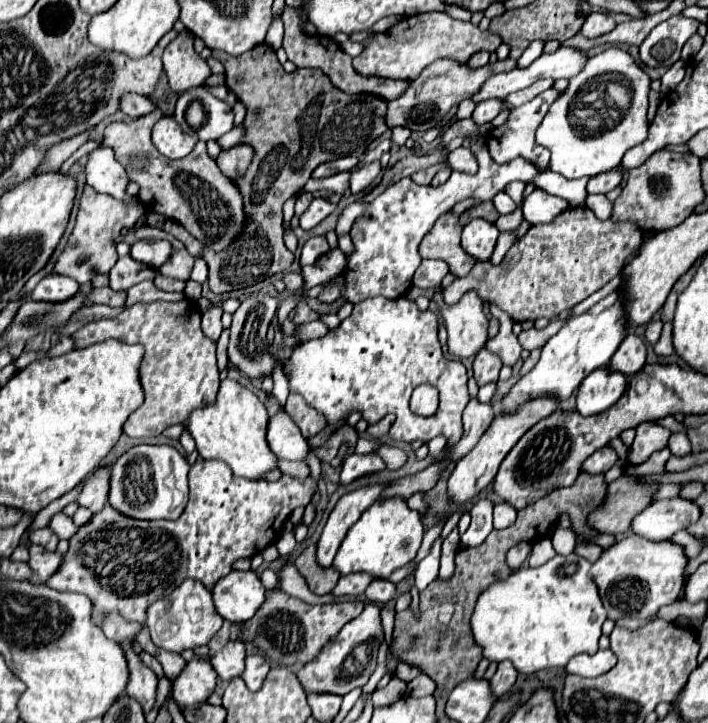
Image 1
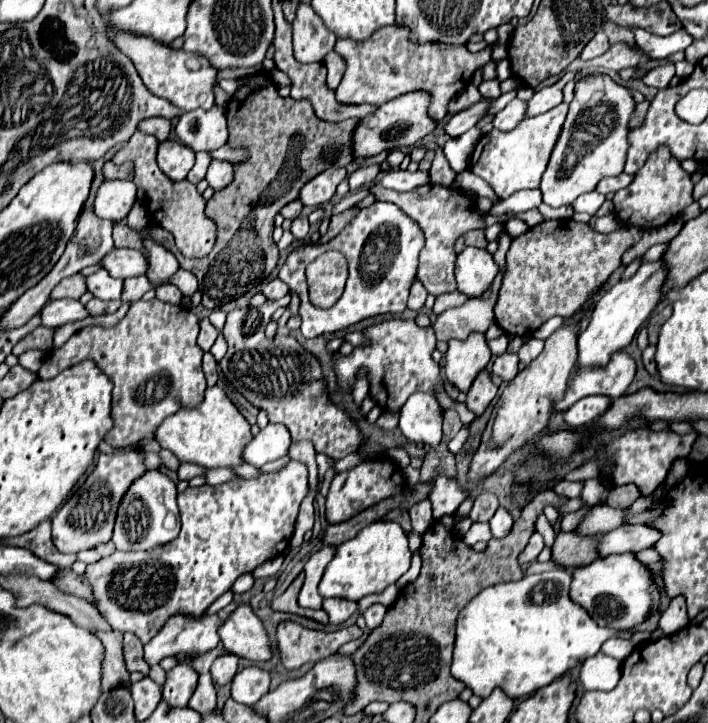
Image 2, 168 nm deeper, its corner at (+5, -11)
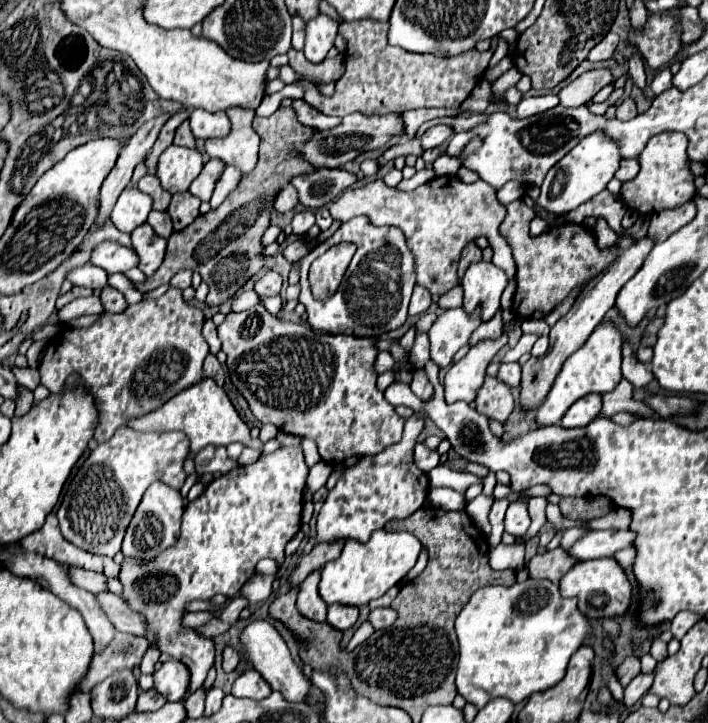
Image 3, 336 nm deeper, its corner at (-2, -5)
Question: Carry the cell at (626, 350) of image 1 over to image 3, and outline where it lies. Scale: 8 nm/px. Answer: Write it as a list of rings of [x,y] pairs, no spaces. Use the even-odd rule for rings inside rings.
[[[599,324],[595,328],[595,332],[589,336],[589,340],[585,342],[583,348],[579,348],[575,354],[571,354],[567,358],[567,362],[563,364],[549,396],[545,398],[545,402],[539,406],[535,418],[541,426],[551,426],[551,424],[559,424],[559,420],[563,418],[563,414],[567,412],[567,408],[577,402],[579,398],[583,398],[585,394],[591,392],[611,392],[615,390],[615,386],[621,382],[623,374],[621,374],[621,334],[617,332],[617,328],[613,328],[611,324]]]

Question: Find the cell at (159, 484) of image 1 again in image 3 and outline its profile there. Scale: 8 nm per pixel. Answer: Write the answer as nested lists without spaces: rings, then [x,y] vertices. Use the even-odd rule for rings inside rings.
[[[153,482],[147,492],[143,494],[143,500],[139,502],[131,524],[125,532],[123,538],[123,554],[129,558],[143,558],[143,560],[151,560],[155,558],[159,552],[163,552],[165,548],[173,546],[179,538],[179,530],[181,530],[181,514],[183,514],[185,502],[179,490],[171,490],[165,482]]]

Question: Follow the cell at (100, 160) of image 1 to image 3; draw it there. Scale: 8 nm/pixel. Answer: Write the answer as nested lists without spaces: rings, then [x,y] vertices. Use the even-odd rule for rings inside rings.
[[[125,188],[115,204],[111,222],[121,232],[133,232],[139,224],[147,220],[149,212],[151,212],[151,198],[143,194],[139,188]]]

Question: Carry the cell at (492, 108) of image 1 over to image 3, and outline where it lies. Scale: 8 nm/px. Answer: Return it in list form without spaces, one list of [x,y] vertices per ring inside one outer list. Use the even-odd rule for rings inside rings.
[[[543,94],[543,96],[523,98],[517,104],[517,118],[527,118],[527,116],[541,114],[543,110],[549,110],[549,108],[553,108],[557,104],[559,104],[559,98],[555,94]]]

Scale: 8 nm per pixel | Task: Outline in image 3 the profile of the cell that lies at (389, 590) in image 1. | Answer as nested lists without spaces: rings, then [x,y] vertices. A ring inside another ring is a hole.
[[[375,608],[375,610],[369,614],[369,622],[373,624],[375,630],[389,628],[389,626],[393,626],[395,620],[397,620],[397,612],[395,612],[393,608]]]

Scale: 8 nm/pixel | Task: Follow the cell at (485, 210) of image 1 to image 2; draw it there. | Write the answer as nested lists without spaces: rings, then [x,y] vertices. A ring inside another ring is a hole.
[[[472,230],[466,232],[458,242],[456,242],[456,254],[460,254],[464,248],[468,246],[476,246],[476,248],[486,248],[486,238],[484,238],[484,230]]]

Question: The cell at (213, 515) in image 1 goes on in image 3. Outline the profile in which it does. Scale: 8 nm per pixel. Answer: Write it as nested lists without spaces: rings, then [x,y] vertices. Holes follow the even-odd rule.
[[[279,448],[273,454],[261,456],[251,466],[239,466],[213,480],[199,498],[187,504],[183,514],[183,534],[175,546],[167,548],[145,566],[141,562],[135,564],[135,560],[123,560],[119,572],[119,582],[123,584],[121,598],[133,612],[143,616],[147,632],[157,638],[157,646],[161,646],[165,654],[171,654],[171,658],[189,666],[191,686],[185,698],[205,682],[215,660],[213,638],[183,624],[187,604],[193,600],[209,602],[211,594],[237,594],[255,574],[255,566],[263,558],[273,558],[279,564],[283,562],[285,544],[301,530],[307,474],[309,466],[303,464],[303,450],[299,448]]]

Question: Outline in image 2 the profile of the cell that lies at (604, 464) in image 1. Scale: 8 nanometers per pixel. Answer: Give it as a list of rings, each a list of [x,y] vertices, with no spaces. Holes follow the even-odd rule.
[[[558,482],[558,484],[552,486],[552,490],[554,490],[558,496],[570,500],[570,498],[580,496],[580,492],[582,492],[582,484],[584,484],[584,482]]]

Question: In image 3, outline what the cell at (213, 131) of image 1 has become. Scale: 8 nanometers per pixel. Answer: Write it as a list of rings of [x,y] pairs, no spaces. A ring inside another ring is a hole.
[[[191,110],[189,118],[193,136],[199,140],[205,138],[225,138],[231,128],[231,120],[227,118],[225,112],[205,112],[205,110]]]

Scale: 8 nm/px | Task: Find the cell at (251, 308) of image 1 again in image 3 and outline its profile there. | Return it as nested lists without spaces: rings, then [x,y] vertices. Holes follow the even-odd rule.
[[[255,304],[245,312],[229,312],[223,324],[219,324],[219,340],[227,354],[229,378],[249,402],[255,418],[263,424],[271,422],[283,432],[311,438],[319,446],[319,454],[325,462],[339,464],[353,454],[379,454],[401,440],[405,420],[401,418],[399,430],[399,414],[375,386],[377,374],[373,372],[373,360],[377,350],[373,348],[371,338],[345,334],[305,336],[301,330],[295,332],[291,322],[283,322],[267,312],[263,304]]]

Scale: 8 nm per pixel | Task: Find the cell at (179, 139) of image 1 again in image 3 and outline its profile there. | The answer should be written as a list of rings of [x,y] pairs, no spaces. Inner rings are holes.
[[[173,144],[159,158],[157,178],[167,192],[185,192],[189,190],[189,184],[199,176],[201,168],[203,158],[199,150]]]

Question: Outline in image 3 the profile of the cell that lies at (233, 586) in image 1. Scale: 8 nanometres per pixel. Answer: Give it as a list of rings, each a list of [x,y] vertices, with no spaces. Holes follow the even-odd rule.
[[[251,620],[241,636],[239,636],[243,654],[249,658],[249,662],[253,664],[253,668],[269,682],[269,686],[273,690],[279,690],[289,702],[303,702],[307,698],[309,692],[309,678],[303,674],[303,670],[293,662],[291,652],[285,644],[285,640],[281,638],[281,634],[277,632],[277,628],[269,622],[269,620]]]

